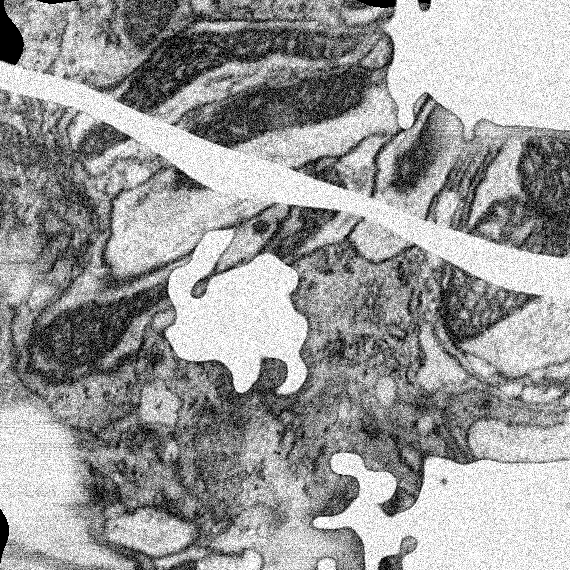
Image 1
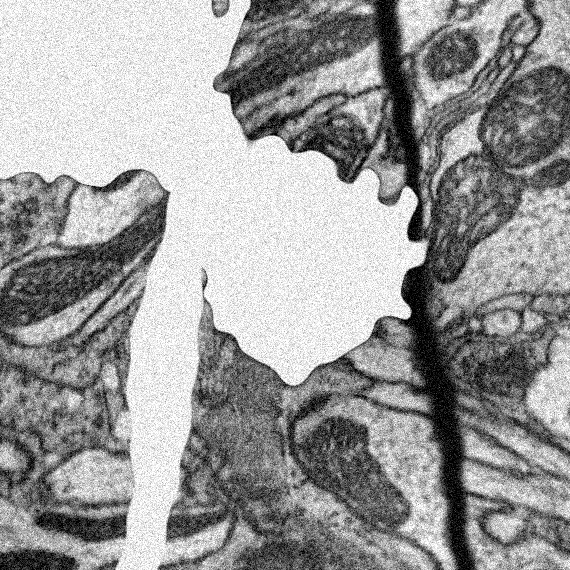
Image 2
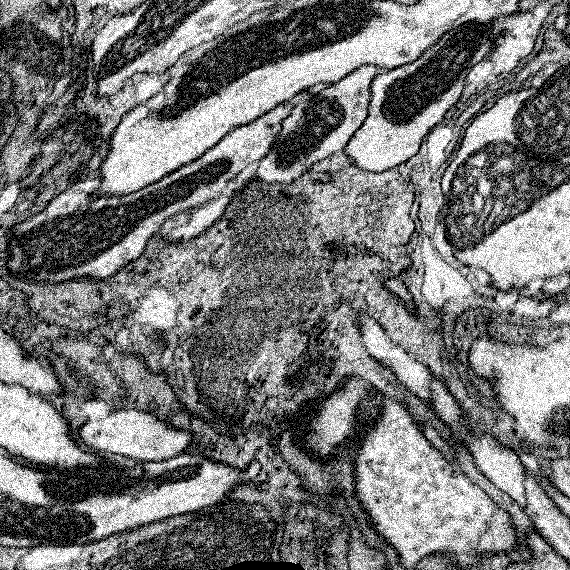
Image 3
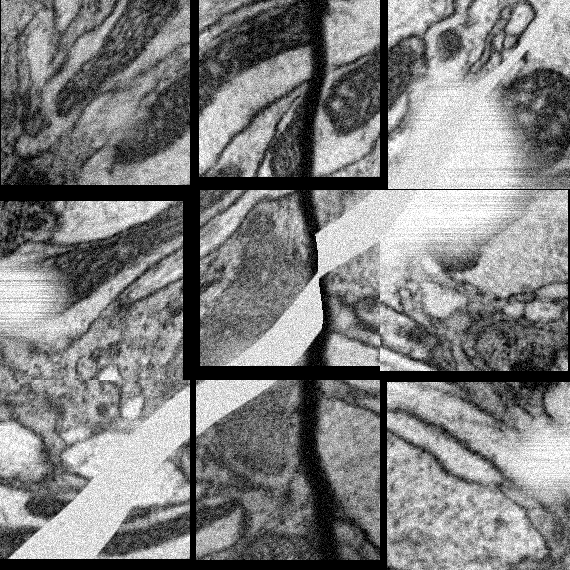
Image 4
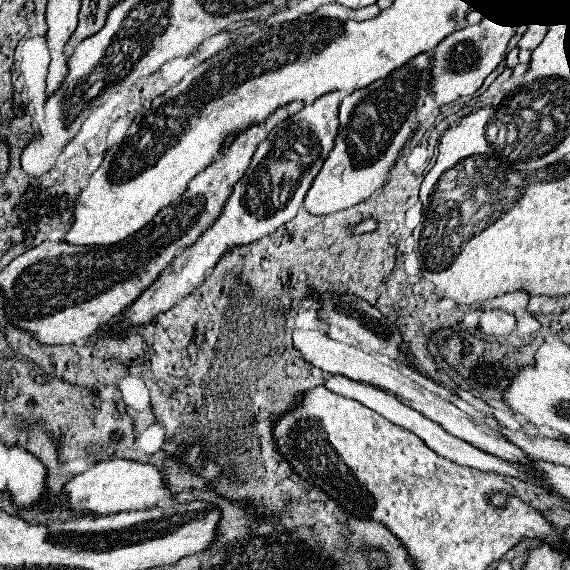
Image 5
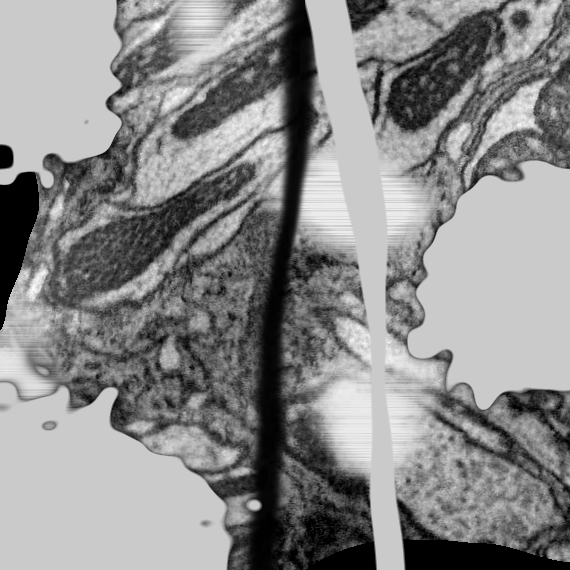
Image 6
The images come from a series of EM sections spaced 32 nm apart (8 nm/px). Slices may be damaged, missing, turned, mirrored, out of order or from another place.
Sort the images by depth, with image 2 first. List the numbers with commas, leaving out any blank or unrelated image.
2, 5, 4, 6, 3, 1

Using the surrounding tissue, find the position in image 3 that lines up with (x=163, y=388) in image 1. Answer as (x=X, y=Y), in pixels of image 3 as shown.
(x=165, y=291)

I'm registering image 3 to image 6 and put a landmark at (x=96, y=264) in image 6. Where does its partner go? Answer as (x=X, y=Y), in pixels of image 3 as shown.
(x=43, y=251)

